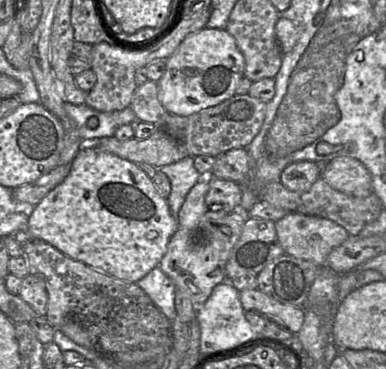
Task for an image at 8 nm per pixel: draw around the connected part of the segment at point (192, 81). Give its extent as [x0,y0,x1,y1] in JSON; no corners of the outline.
[157,26,244,116]

